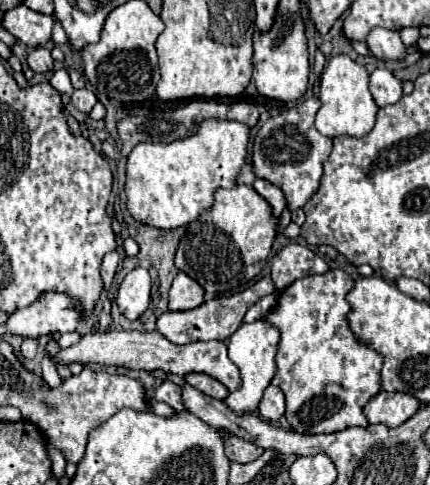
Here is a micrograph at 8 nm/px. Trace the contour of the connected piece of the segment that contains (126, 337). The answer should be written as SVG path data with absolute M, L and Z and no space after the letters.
M93 332L85 334L79 344L69 346L65 350L59 350L53 356L53 362L59 366L69 366L73 362L79 364L99 364L99 366L123 366L129 370L163 370L171 374L185 376L189 372L203 372L211 378L219 380L231 390L239 386L239 370L237 366L227 358L227 346L221 340L209 340L209 342L191 342L185 346L173 344L167 338L163 338L159 332Z

